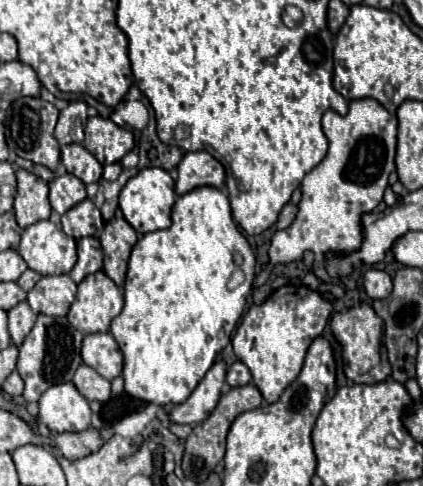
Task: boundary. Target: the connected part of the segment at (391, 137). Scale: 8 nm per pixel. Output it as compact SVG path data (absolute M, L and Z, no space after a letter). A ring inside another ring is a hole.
M374 98L352 100L346 116L340 116L334 110L324 112L322 130L330 142L328 154L304 176L300 184L302 200L298 204L298 216L290 228L278 230L272 236L269 263L256 276L254 287L266 284L275 265L302 260L304 252L326 256L330 252L350 254L360 248L364 238L362 214L372 212L382 202L388 176L396 170L396 128L396 116Z

